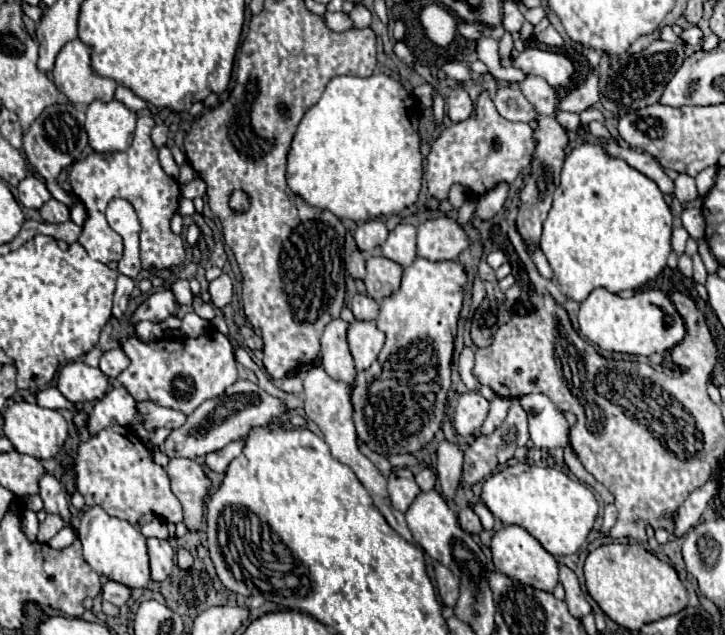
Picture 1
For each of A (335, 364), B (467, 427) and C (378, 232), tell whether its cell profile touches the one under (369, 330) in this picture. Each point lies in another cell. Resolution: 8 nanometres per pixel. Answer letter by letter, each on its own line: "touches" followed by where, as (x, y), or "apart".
A: touches (349, 348)
B: apart
C: apart

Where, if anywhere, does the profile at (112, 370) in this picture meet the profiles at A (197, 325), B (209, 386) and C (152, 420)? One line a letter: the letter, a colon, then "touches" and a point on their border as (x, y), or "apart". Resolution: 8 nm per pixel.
A: apart
B: touches (128, 360)
C: apart

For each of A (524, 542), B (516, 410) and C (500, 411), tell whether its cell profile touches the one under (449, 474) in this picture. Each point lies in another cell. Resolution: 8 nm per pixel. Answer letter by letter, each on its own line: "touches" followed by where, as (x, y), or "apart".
A: apart
B: touches (462, 464)
C: apart

